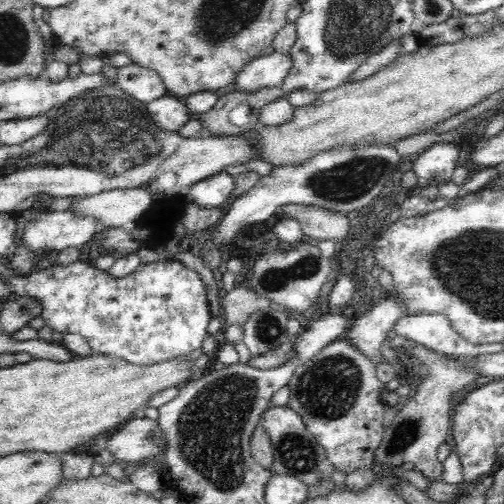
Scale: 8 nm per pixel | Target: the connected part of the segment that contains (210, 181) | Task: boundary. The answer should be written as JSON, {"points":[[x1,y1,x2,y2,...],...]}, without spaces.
{"points":[[222,171,198,181,181,199,185,203,195,204,198,208,216,208,230,198,232,188,233,178]]}

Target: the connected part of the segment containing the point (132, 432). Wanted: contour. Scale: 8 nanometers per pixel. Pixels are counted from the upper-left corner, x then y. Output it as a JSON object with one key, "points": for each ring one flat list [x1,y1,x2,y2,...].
{"points":[[148,418,130,419,122,428,116,430,112,436,108,436,106,449,120,464,138,463,150,456,156,456,159,450,152,445,149,432,162,432,158,429,158,422]]}

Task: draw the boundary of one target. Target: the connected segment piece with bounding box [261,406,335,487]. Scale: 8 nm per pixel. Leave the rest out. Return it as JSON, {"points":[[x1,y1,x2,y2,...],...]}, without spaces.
{"points":[[272,406,264,414,261,425,271,440,271,448,275,457,273,472,282,476,293,476,308,487,312,484,320,484,324,480,330,480,330,476,334,474,334,467,328,463,326,453,306,431,304,422,292,408]]}

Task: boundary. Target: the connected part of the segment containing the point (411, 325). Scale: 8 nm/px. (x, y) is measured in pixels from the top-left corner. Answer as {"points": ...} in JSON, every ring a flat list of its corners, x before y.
{"points":[[441,314,402,315,392,323,390,335,414,340,444,355,477,356,503,351,503,342,474,346,458,336]]}

